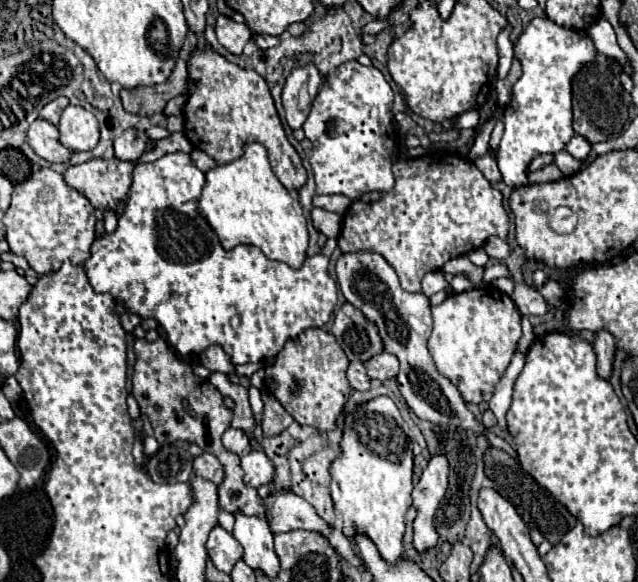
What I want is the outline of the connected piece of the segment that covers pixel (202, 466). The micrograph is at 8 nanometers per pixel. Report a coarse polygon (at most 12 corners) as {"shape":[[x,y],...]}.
{"shape":[[208,452],[194,458],[194,474],[214,482],[224,480],[224,468]]}

